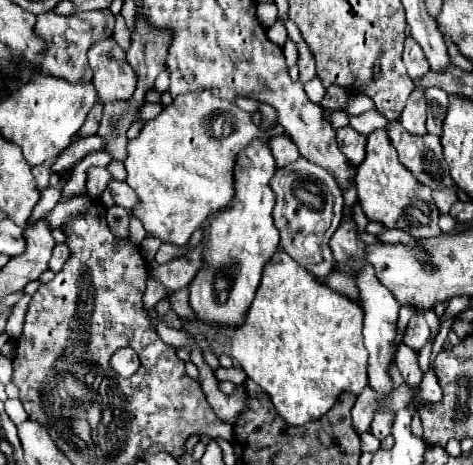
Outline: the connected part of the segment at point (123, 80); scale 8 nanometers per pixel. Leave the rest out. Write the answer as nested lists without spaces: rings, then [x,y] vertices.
[[[114,38],[96,42],[88,52],[90,68],[94,70],[94,88],[100,102],[130,100],[136,88],[136,72],[126,62],[124,50]]]

